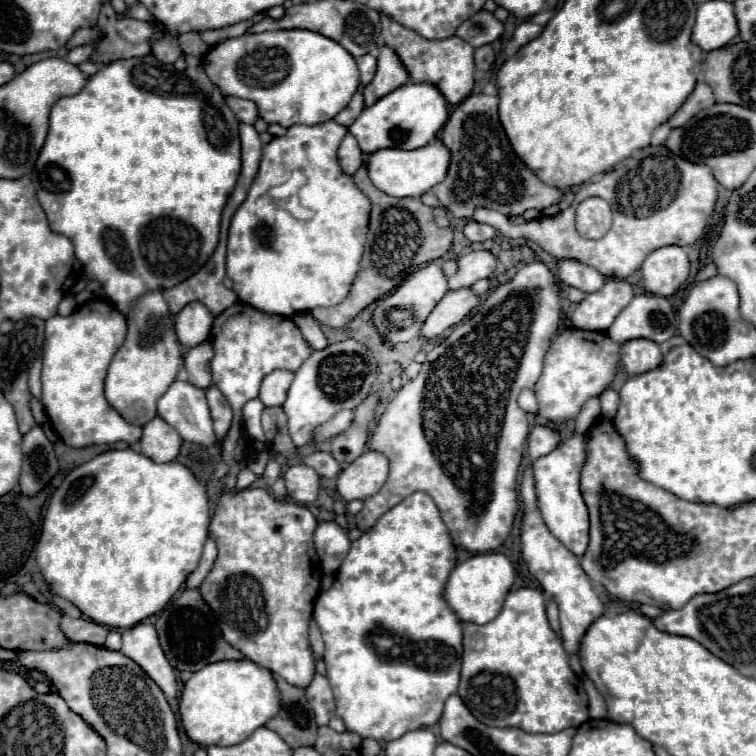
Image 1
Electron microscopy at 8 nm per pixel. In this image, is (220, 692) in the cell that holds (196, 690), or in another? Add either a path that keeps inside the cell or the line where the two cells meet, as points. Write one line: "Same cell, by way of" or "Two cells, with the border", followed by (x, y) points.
Same cell, by way of (208, 687)

